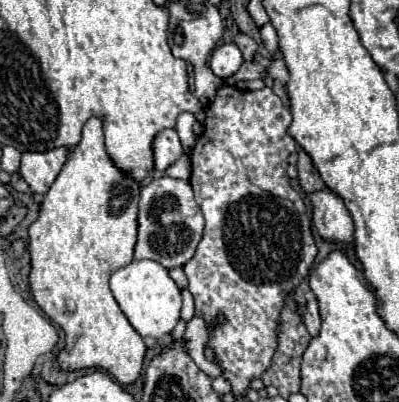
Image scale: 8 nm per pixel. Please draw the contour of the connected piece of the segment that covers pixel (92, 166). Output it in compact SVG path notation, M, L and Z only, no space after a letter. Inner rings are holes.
M91 118L83 126L81 142L69 152L61 174L57 176L49 192L43 196L37 220L29 226L29 288L37 306L65 332L65 346L57 354L57 364L63 372L97 368L109 372L119 384L133 384L143 370L143 338L129 324L109 288L109 276L115 270L133 262L133 246L137 240L139 192L141 186L113 166L111 158L105 152L101 120Z

